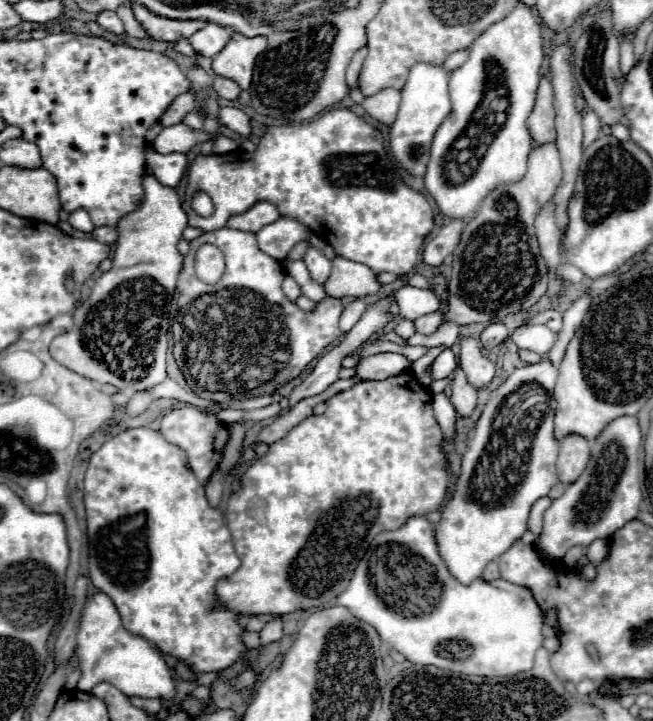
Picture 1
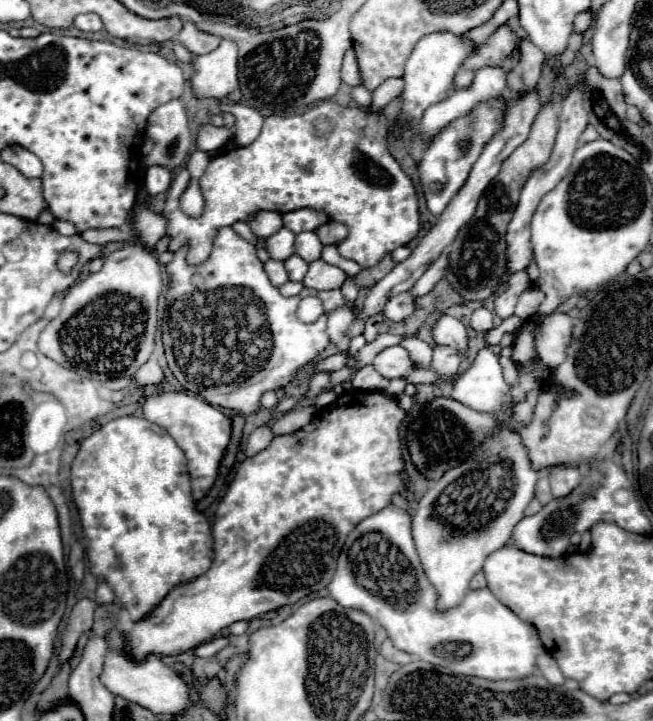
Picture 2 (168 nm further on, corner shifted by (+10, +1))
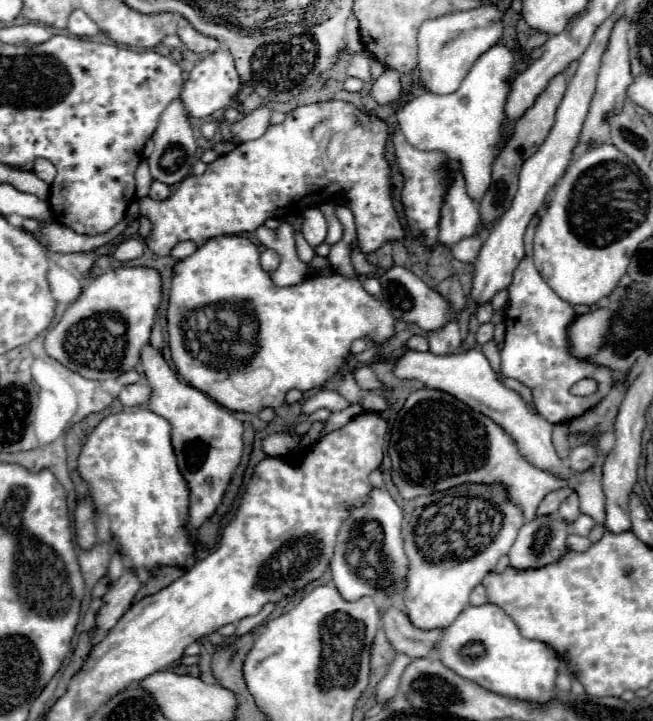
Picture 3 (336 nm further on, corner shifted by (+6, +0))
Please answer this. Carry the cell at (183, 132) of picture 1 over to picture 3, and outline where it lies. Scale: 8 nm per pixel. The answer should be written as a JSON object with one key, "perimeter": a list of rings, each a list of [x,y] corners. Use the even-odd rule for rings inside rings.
{"perimeter":[[[260,106],[256,108],[254,112],[250,112],[244,120],[236,122],[232,126],[232,142],[234,144],[242,144],[242,142],[248,142],[248,140],[254,140],[254,138],[260,138],[264,134],[264,130],[270,126],[270,114],[272,110],[266,108],[266,106]]]}

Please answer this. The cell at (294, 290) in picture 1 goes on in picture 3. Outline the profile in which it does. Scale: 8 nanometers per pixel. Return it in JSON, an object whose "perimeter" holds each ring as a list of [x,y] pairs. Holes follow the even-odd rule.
{"perimeter":[[[264,250],[262,254],[260,254],[260,264],[262,264],[262,268],[264,268],[264,272],[274,272],[276,268],[278,268],[278,264],[280,264],[280,258],[278,258],[278,254],[274,252],[274,250]]]}

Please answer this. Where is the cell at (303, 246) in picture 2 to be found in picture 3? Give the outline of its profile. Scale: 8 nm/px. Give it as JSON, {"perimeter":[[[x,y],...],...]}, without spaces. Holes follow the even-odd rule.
{"perimeter":[[[310,208],[302,214],[304,222],[302,222],[302,234],[306,238],[306,242],[316,248],[326,240],[326,218],[322,216],[322,212],[318,208]]]}

